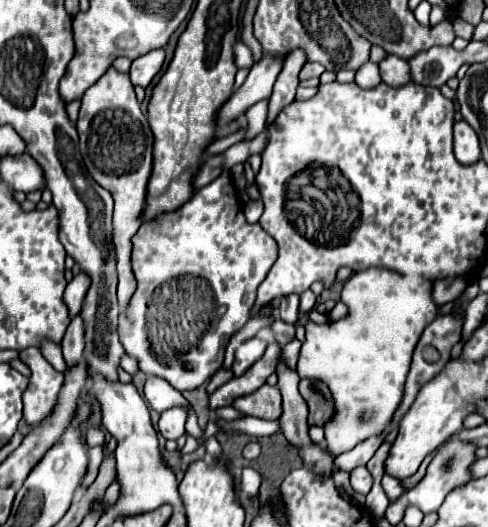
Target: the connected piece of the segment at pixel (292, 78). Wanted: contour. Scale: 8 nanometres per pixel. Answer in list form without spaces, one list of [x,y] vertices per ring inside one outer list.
[[[292,51],[282,65],[282,71],[276,79],[274,91],[268,99],[268,117],[266,117],[266,127],[276,119],[276,115],[294,101],[296,95],[296,87],[298,87],[298,73],[302,69],[302,65],[306,63],[306,55],[302,55],[302,51]]]

